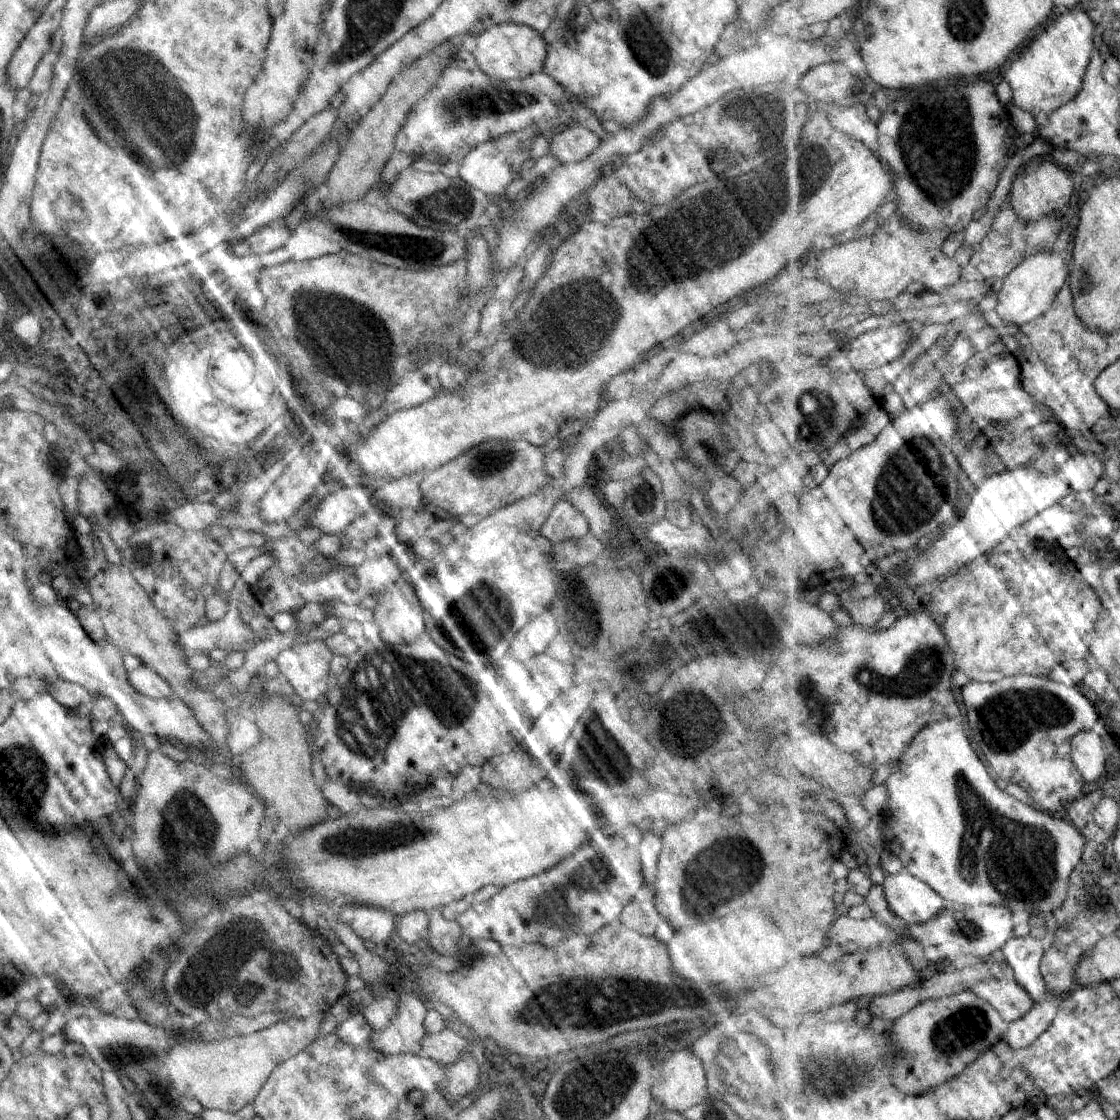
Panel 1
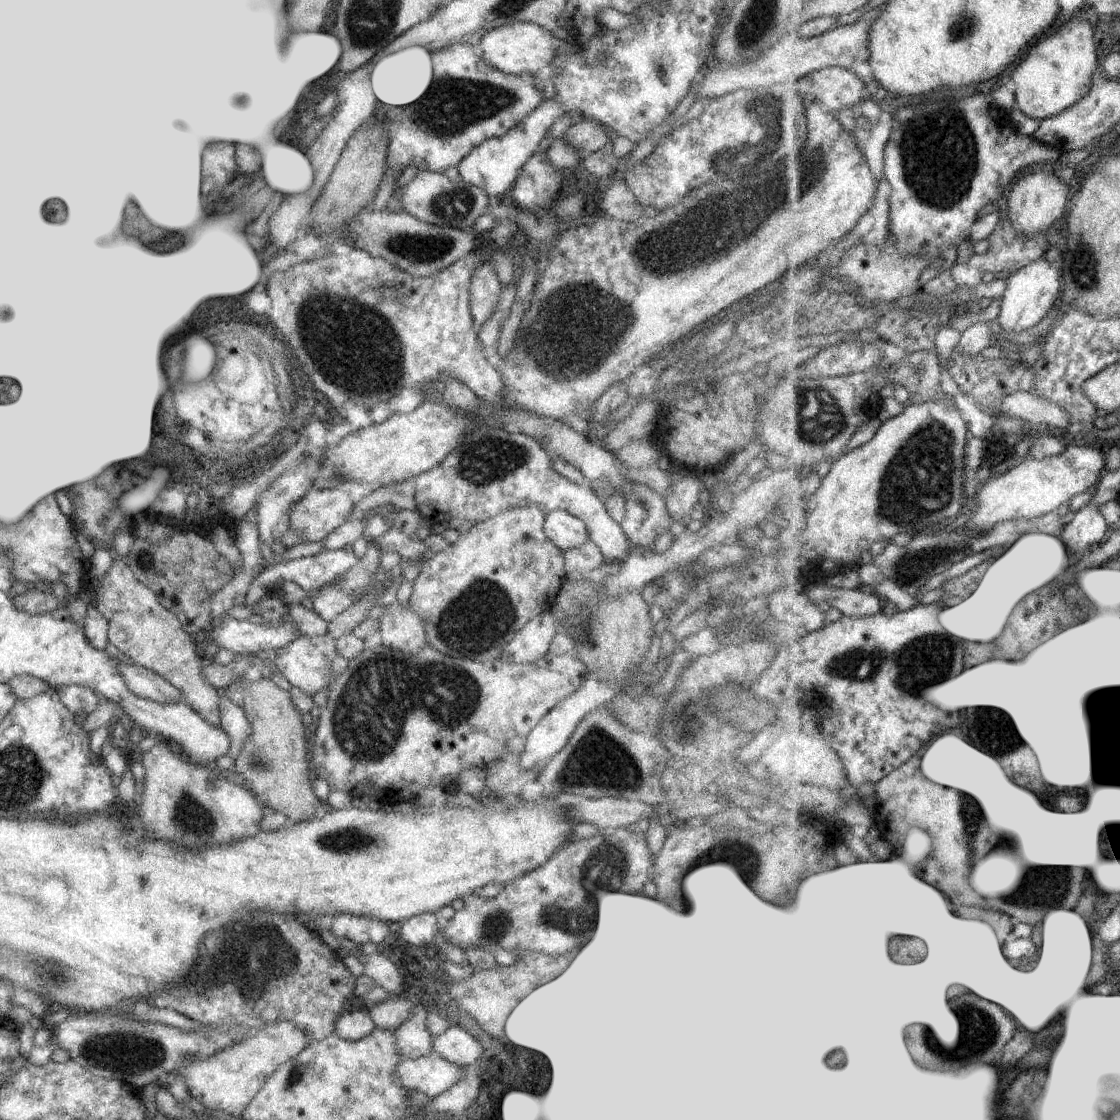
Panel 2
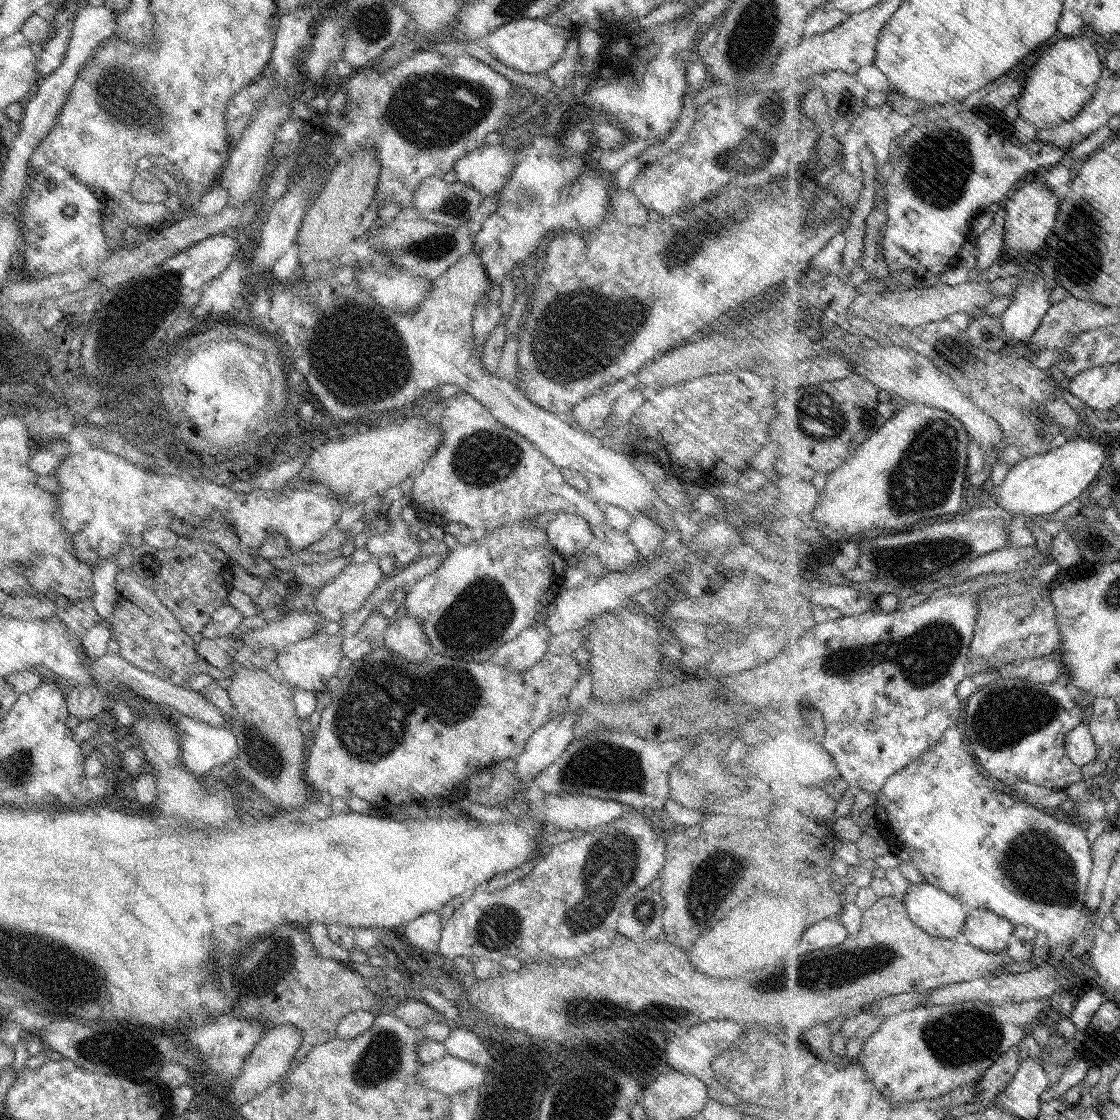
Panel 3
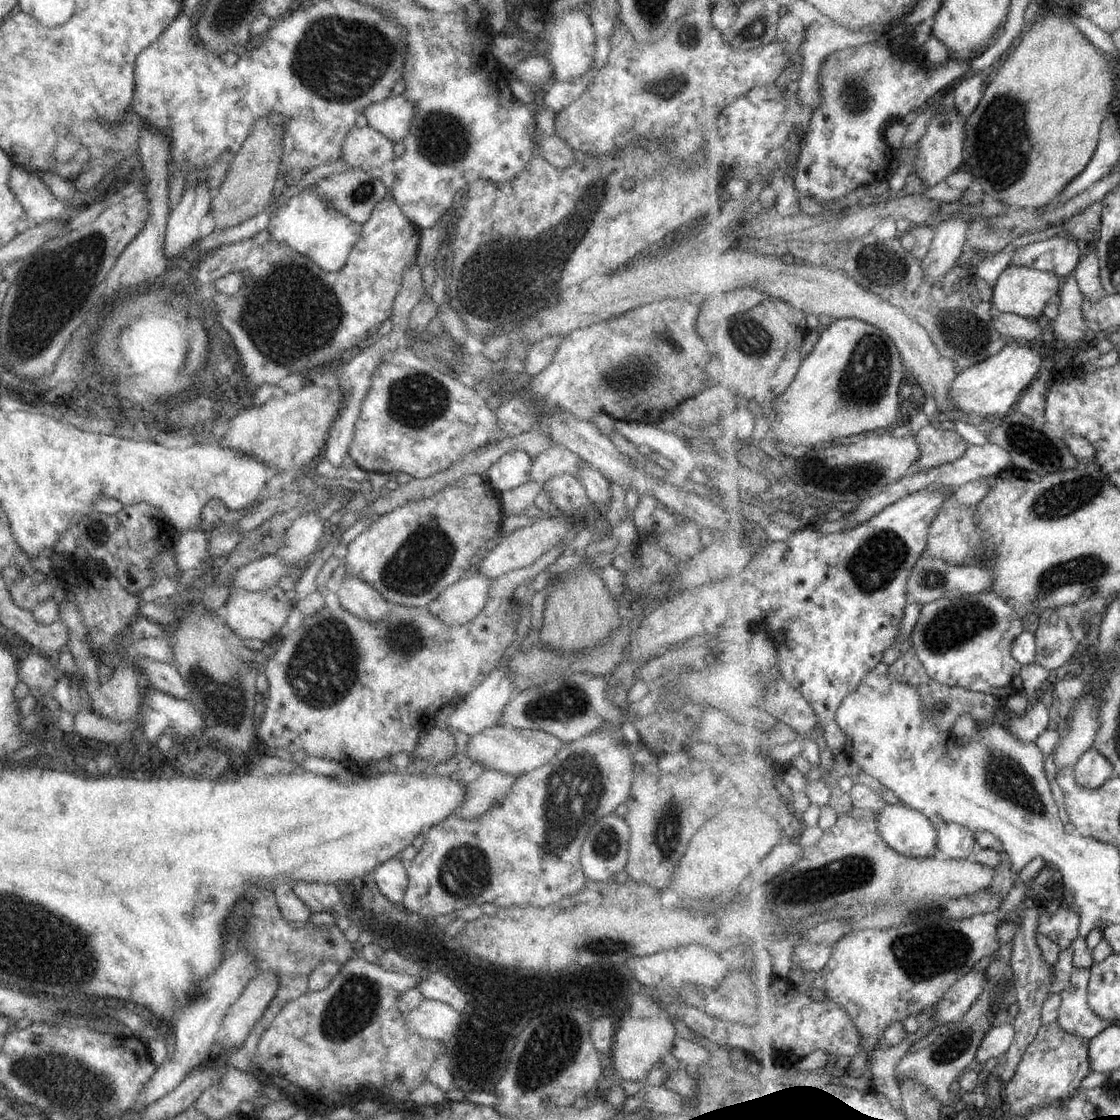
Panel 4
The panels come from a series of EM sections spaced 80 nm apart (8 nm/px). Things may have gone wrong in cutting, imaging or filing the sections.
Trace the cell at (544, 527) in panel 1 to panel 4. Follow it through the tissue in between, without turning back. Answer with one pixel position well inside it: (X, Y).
(510, 470)

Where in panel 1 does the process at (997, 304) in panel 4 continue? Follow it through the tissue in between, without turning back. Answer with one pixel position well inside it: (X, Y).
(1119, 384)

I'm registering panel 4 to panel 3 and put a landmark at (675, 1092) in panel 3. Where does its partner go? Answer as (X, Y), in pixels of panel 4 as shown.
(647, 1022)

